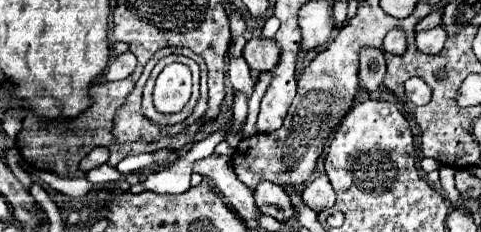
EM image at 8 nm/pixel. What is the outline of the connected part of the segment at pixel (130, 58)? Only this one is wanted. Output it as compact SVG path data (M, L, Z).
M127 51L127 53L121 53L117 57L113 57L105 69L105 79L107 81L119 81L119 79L125 79L129 73L133 73L137 65L137 57Z

